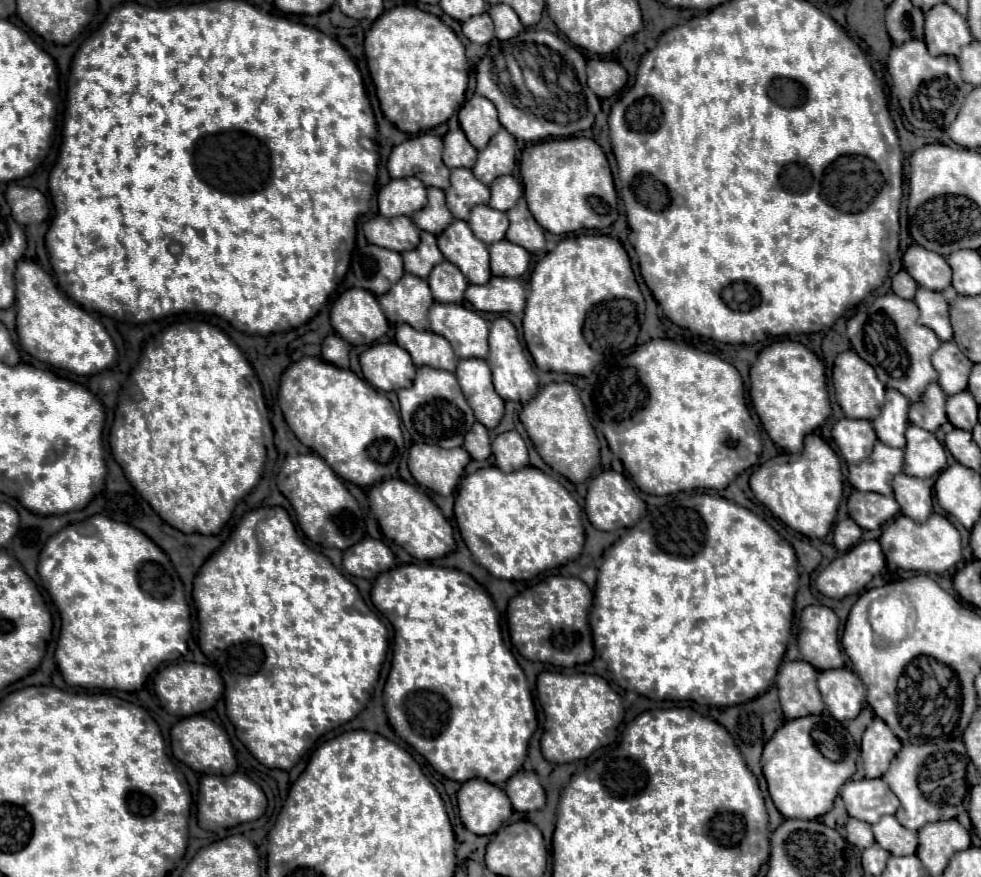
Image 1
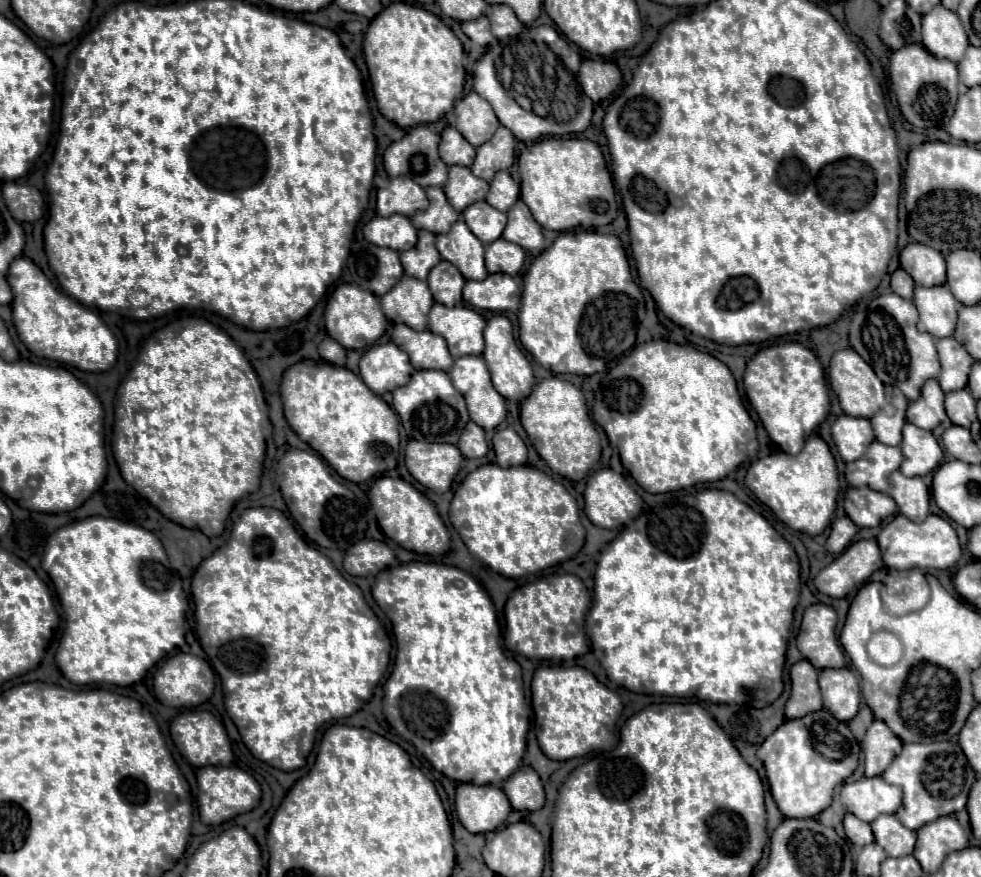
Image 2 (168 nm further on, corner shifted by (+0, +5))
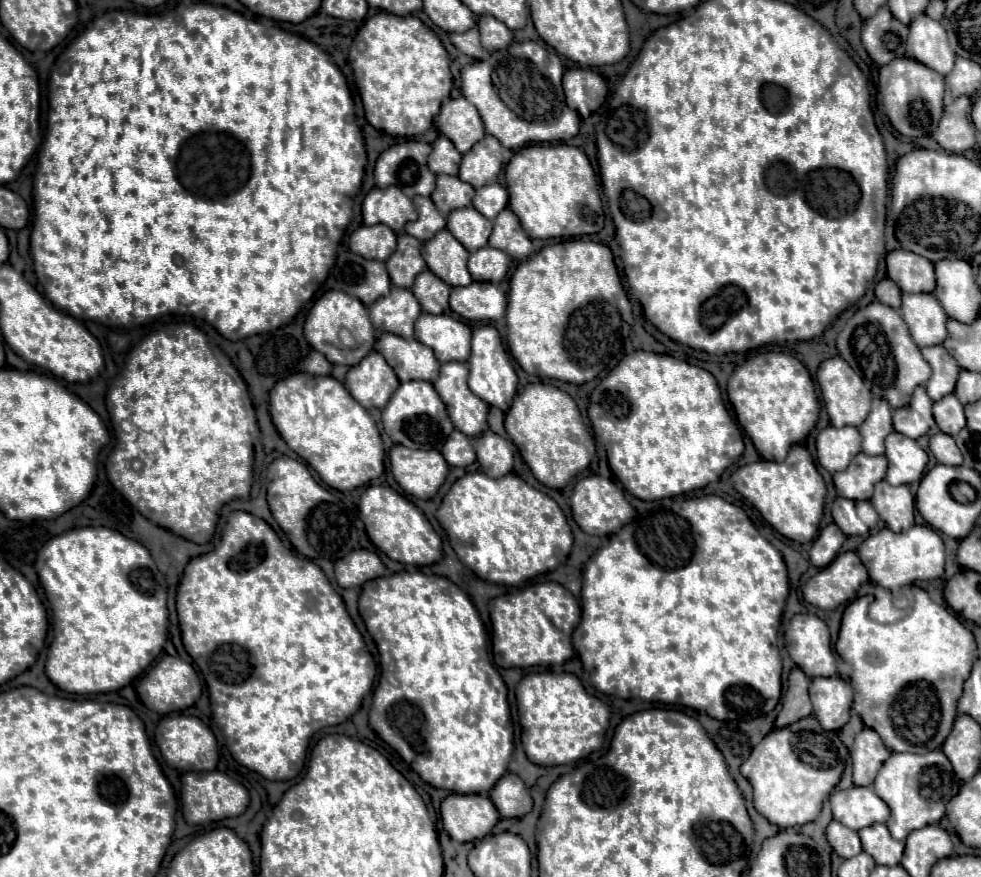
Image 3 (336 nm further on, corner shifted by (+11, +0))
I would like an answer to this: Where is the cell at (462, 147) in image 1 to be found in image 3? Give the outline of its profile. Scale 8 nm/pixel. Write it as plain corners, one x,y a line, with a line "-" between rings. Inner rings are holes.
439,136
433,142
433,152
429,154
429,170
433,174
451,174
455,176
459,172
461,154
455,150
453,142
445,136

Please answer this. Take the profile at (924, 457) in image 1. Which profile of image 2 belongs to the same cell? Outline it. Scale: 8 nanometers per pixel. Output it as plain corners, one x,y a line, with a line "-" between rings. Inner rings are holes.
906,423
902,429
902,435
904,439
900,447
904,453
904,463
900,465
900,471
906,477
914,477
914,475
922,477
940,465
942,449
934,439
932,431

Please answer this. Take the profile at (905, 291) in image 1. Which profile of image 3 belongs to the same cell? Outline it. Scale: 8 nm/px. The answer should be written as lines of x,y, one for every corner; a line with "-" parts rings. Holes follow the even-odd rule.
889,278
881,280
881,282
875,286
875,298
877,298
879,302
891,306
891,308
899,308
899,306
901,306
901,290
899,290
899,286
897,286
893,280
889,280

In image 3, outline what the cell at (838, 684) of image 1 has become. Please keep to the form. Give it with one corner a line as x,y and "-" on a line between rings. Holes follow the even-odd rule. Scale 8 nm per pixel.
815,678
809,688
813,714
825,730
839,730
847,724
853,704
853,688
841,680
833,678

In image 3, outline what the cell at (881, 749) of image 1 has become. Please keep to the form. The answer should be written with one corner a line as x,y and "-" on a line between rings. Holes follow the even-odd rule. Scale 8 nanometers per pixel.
863,728
853,742
851,760
853,760
853,780
855,786
871,786
879,768
889,758
889,750
881,742
879,734
871,728

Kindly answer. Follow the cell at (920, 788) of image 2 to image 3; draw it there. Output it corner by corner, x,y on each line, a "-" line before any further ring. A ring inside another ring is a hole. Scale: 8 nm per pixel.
933,750
927,754
893,752
879,770
873,784
879,798
883,798
883,802
887,802
891,810
891,818
887,822
891,836
897,840
905,840
909,832
929,824
937,824
945,814
947,802
953,798
953,780
953,768
941,750

